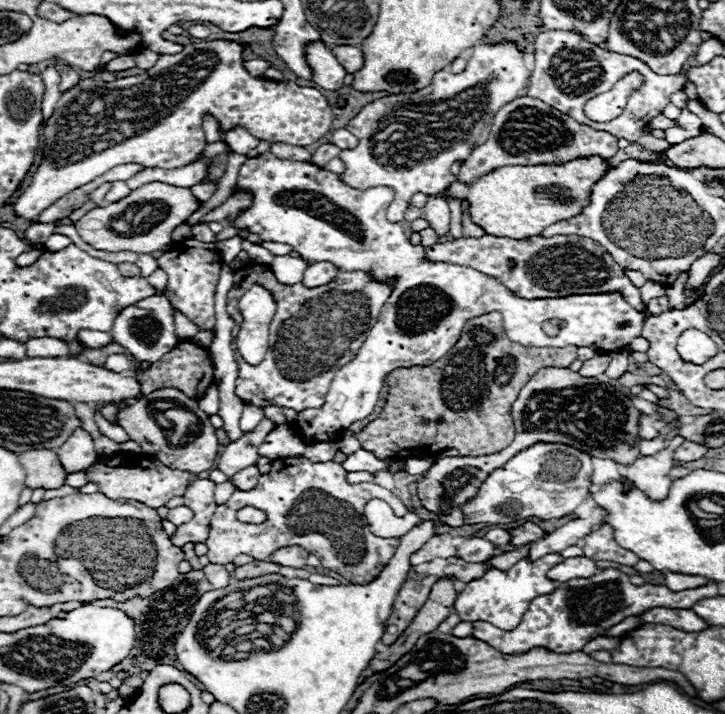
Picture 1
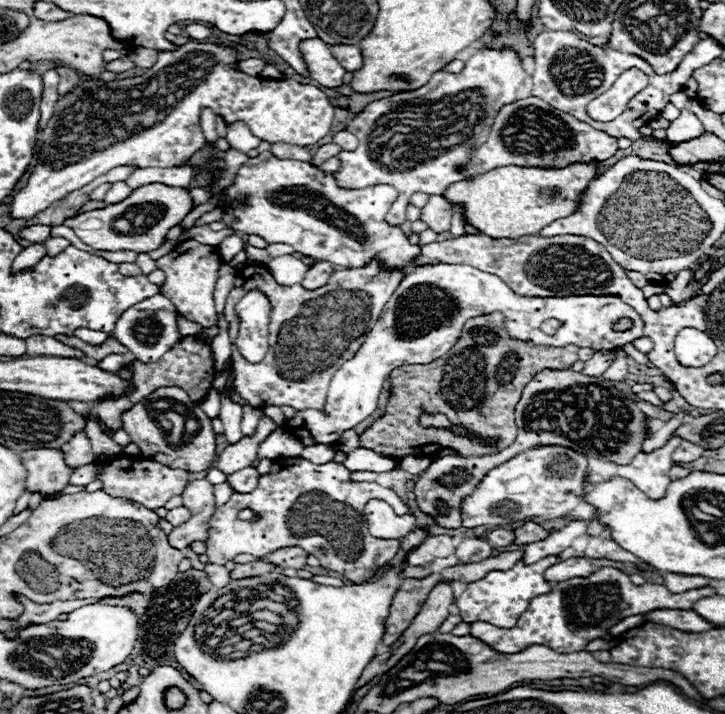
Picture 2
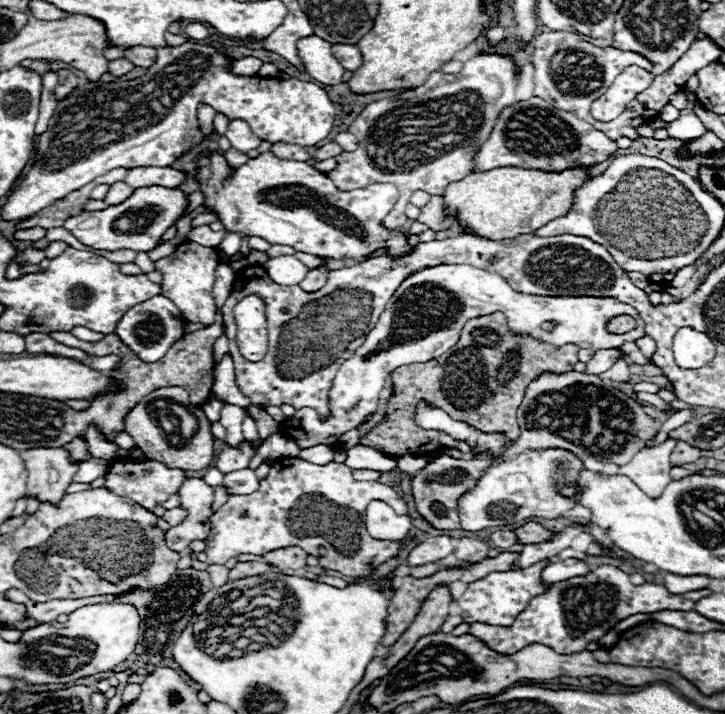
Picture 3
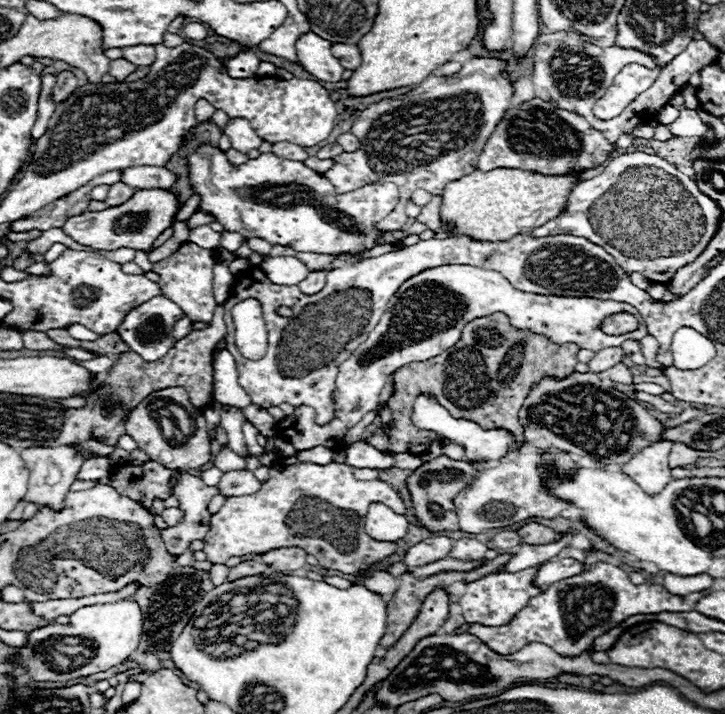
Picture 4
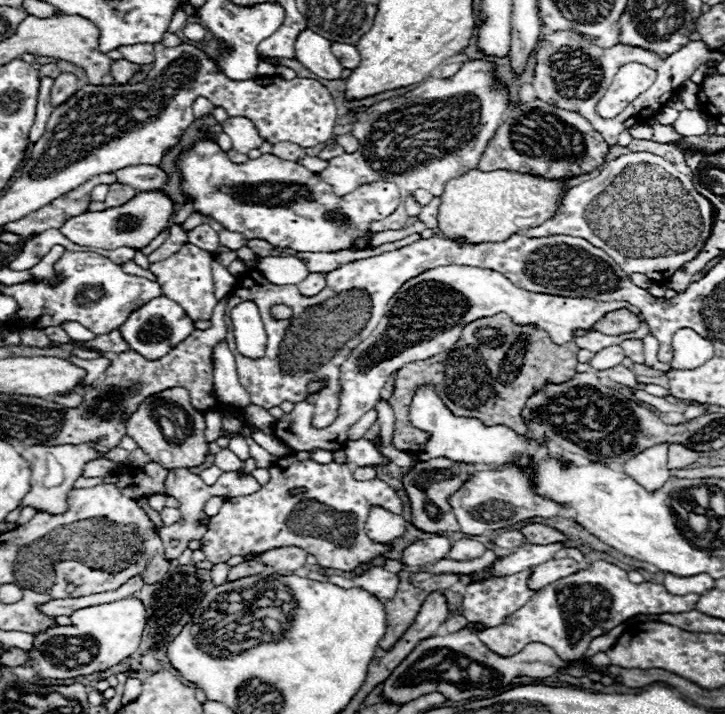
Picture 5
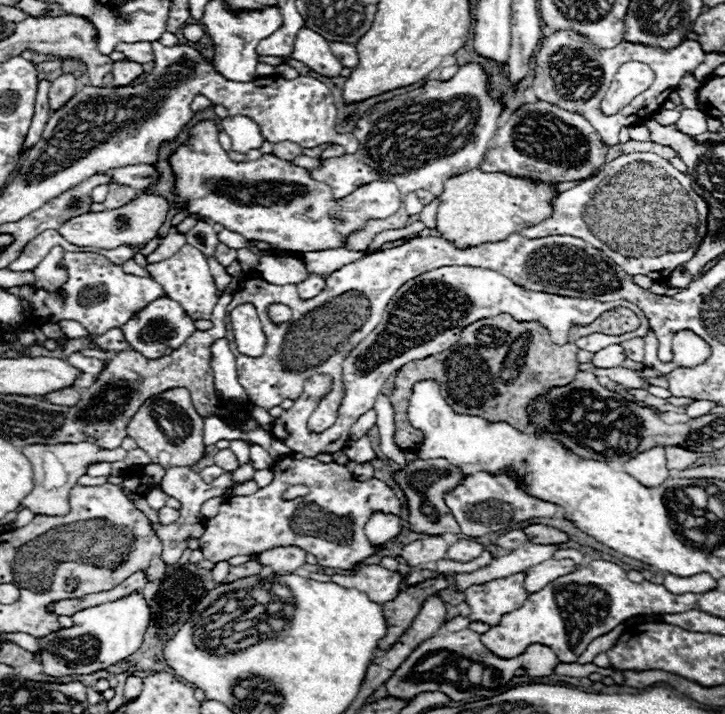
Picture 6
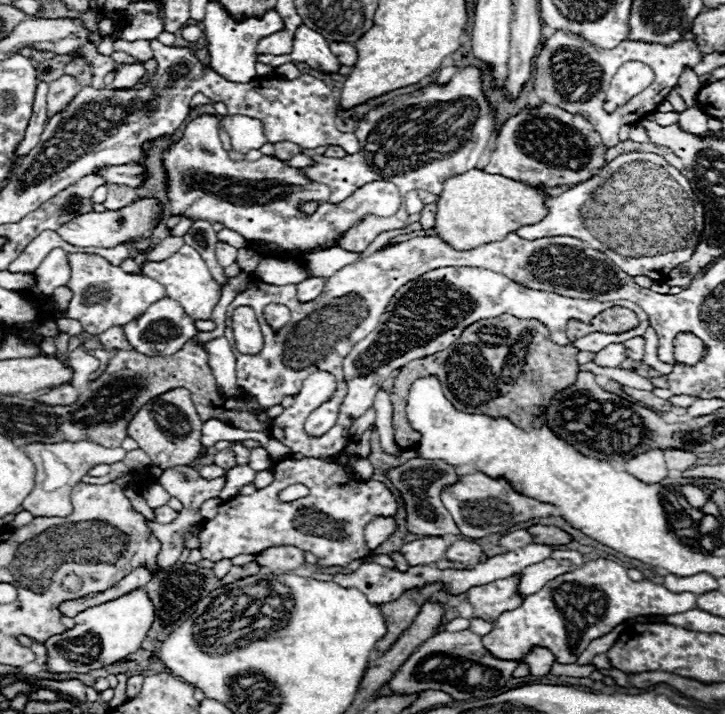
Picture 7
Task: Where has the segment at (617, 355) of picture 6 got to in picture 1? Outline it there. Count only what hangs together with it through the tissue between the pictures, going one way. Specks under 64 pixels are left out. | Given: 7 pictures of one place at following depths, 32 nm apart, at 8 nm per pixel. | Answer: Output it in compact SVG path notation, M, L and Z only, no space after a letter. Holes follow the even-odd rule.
M596 352L596 356L592 360L584 362L580 374L588 376L588 378L596 378L596 376L600 376L600 374L606 372L606 368L610 366L610 362L612 362L612 354L610 352Z

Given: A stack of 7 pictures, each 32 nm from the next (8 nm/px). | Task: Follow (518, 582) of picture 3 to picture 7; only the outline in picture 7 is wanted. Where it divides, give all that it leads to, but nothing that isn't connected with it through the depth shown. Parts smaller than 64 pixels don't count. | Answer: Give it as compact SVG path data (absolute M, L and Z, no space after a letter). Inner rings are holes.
M518 576L496 580L480 588L470 588L466 596L474 606L474 618L484 618L492 622L496 620L496 616L500 616L500 612L520 606L522 598L516 592L516 584Z

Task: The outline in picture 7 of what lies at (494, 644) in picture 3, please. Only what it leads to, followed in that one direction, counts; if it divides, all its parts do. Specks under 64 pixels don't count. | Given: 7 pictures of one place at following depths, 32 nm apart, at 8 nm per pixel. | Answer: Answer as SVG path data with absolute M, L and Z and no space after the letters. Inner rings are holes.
M590 560L580 568L556 576L542 590L528 596L518 608L502 612L490 634L482 636L484 648L500 660L522 660L534 646L548 648L556 662L574 664L586 646L636 616L672 616L696 608L690 592L674 594L650 580L634 582L612 560Z

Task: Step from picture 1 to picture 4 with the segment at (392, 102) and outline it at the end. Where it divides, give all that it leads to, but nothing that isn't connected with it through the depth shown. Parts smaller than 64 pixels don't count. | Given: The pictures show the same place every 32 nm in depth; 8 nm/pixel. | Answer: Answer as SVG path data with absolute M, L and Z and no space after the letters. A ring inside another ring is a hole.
M472 58L454 76L428 76L418 88L402 94L402 98L388 98L368 106L350 128L350 132L360 140L360 148L356 152L336 156L332 168L322 172L322 176L334 184L336 192L342 194L352 192L364 184L372 184L376 180L394 182L400 190L400 202L396 210L376 226L380 230L402 230L404 222L408 220L408 216L404 214L404 206L414 190L422 188L432 195L442 196L448 182L456 180L458 176L466 176L476 168L476 160L484 144L502 120L504 112L512 106L514 92L510 82L504 78L504 66L506 64L496 58Z

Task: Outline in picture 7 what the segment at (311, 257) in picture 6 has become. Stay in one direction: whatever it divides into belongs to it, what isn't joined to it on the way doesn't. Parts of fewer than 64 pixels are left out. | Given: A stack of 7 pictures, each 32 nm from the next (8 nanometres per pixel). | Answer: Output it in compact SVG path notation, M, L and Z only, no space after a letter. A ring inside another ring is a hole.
M328 248L328 250L320 250L314 254L304 256L304 264L308 268L308 272L312 276L320 276L320 278L328 278L334 272L338 272L340 268L344 268L350 262L356 262L358 254L350 254L344 252L342 248Z

